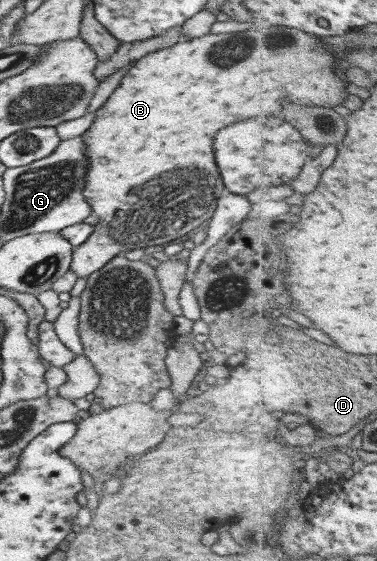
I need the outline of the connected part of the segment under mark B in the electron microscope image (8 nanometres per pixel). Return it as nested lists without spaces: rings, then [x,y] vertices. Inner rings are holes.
[[[254,24],[242,27],[238,34],[209,33],[177,42],[136,60],[107,102],[97,110],[91,126],[82,134],[89,161],[82,195],[99,222],[93,225],[89,238],[72,252],[70,268],[73,272],[78,277],[87,278],[119,252],[157,244],[163,246],[211,218],[218,198],[227,194],[213,160],[213,136],[223,126],[253,116],[273,116],[283,112],[281,102],[289,98],[311,106],[321,104],[333,108],[343,104],[349,94],[349,84],[343,80],[347,77],[335,74],[335,64],[339,64],[337,56],[329,54],[325,44],[313,40],[321,37],[325,36],[309,36],[309,32],[294,31],[290,27]],[[293,38],[301,38],[297,48],[293,48]]]

